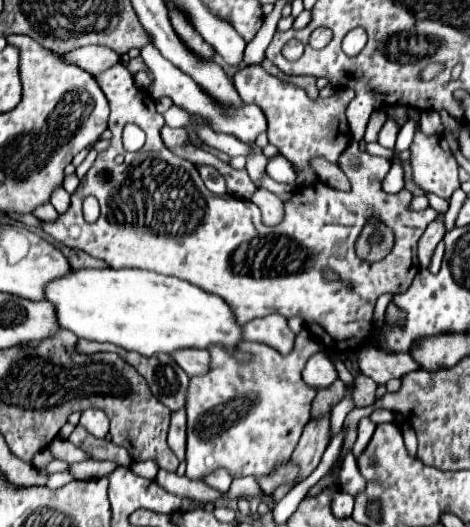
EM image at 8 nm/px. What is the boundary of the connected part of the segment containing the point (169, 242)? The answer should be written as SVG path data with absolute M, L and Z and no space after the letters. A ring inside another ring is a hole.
M115 63L111 69L95 75L95 81L99 81L99 87L103 89L111 107L111 145L97 155L93 167L81 179L77 191L71 195L69 209L59 215L55 223L41 223L41 229L55 241L71 249L81 249L91 257L103 259L109 267L115 269L139 267L189 281L191 285L207 293L223 297L223 301L231 305L231 311L235 311L235 319L239 323L247 323L271 313L279 313L283 317L301 317L303 321L307 321L307 329L315 333L317 341L321 341L329 351L337 353L347 353L359 347L359 343L367 337L367 333L371 331L373 307L379 295L405 291L419 273L417 241L423 235L425 227L437 217L437 211L409 211L407 205L413 199L409 191L401 191L397 195L381 191L381 181L391 169L389 159L369 155L359 149L357 141L351 141L351 145L339 157L339 167L345 169L345 175L351 181L353 189L349 193L343 193L321 181L317 181L315 185L307 185L283 203L284 216L281 223L275 227L267 227L261 223L259 207L255 207L251 201L235 199L231 195L213 195L205 189L195 165L187 159L177 157L165 147L159 135L165 121L155 111L155 101L133 83L133 75L123 63ZM127 123L135 123L147 133L147 143L137 153L127 153L121 145L121 131ZM103 173L109 175L107 181L103 181ZM89 195L97 197L101 205L101 215L95 223L87 223L81 211L81 203ZM371 217L377 217L395 233L395 245L391 253L375 263L367 263L355 253L355 241ZM325 265L333 267L339 273L339 281L327 283L321 277L321 269Z

